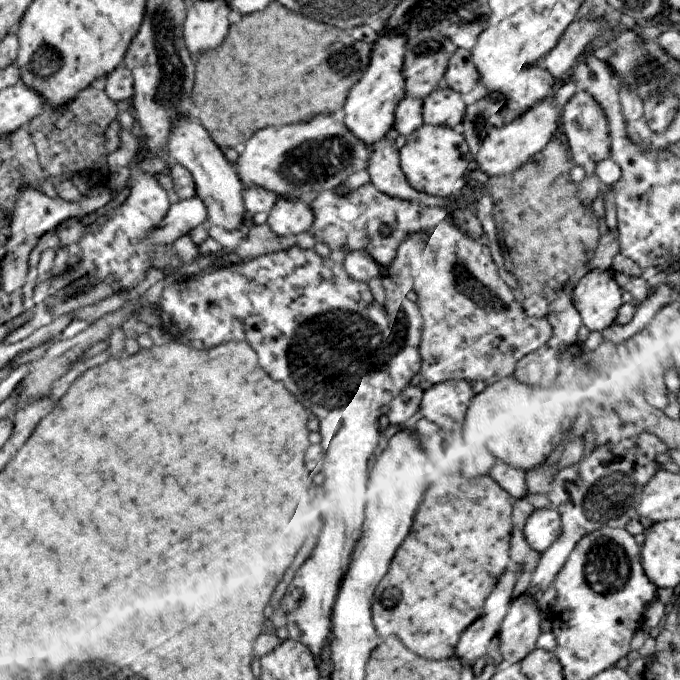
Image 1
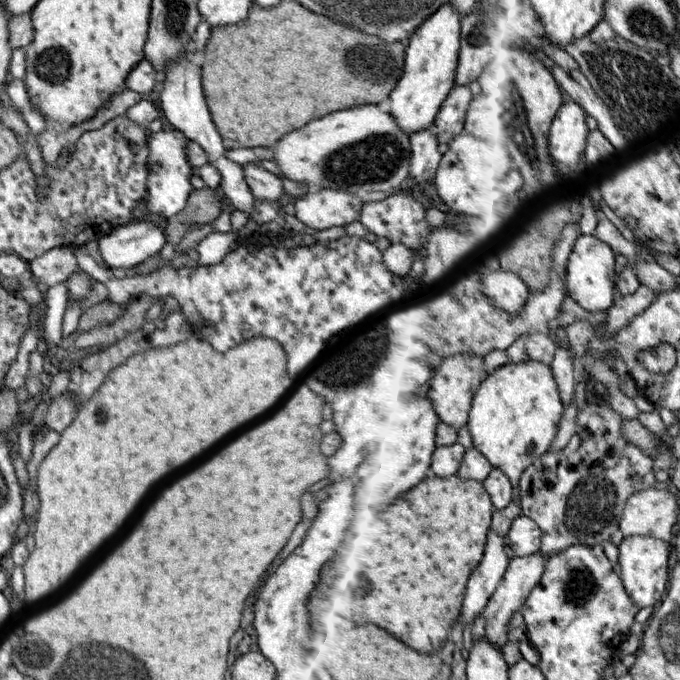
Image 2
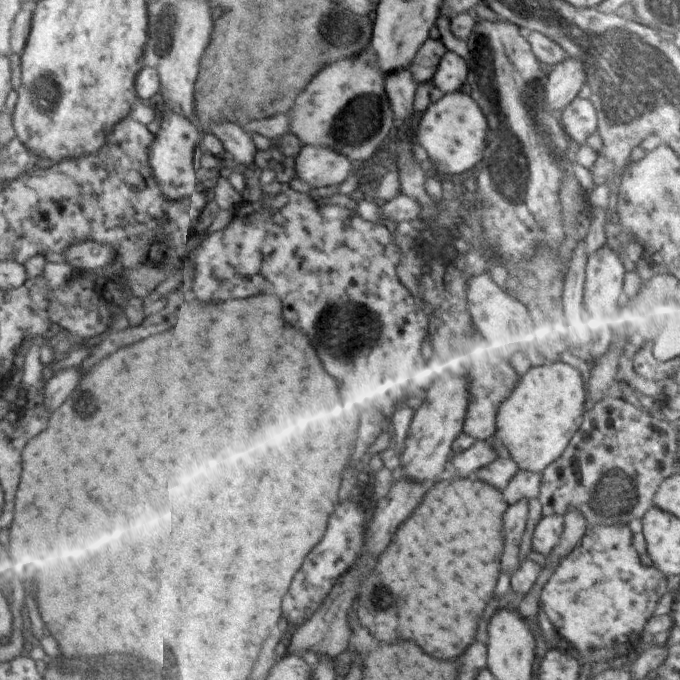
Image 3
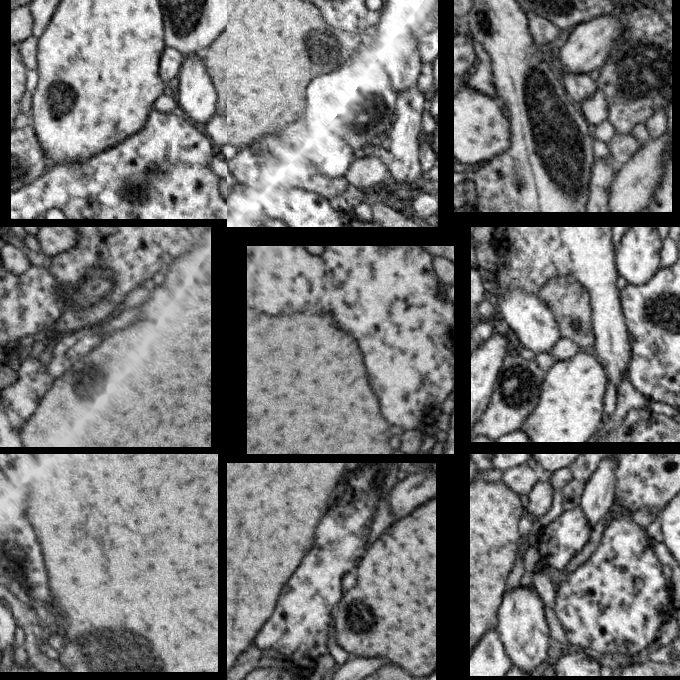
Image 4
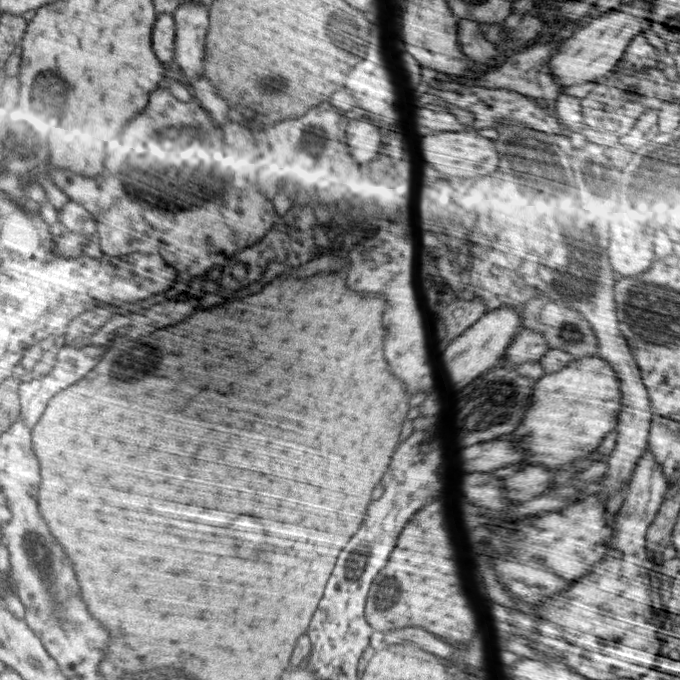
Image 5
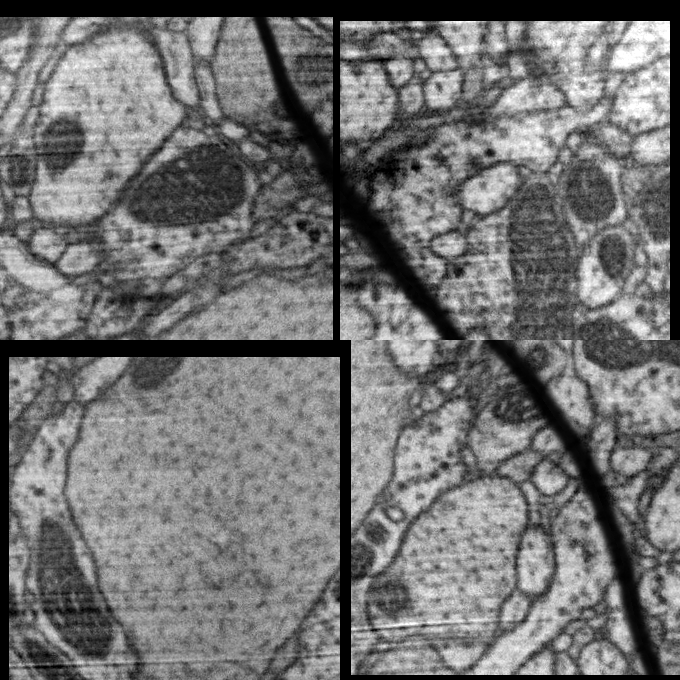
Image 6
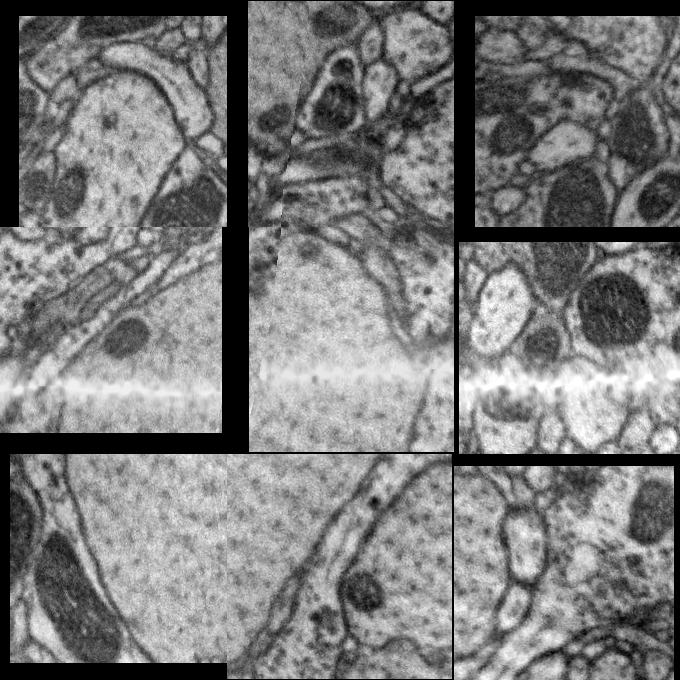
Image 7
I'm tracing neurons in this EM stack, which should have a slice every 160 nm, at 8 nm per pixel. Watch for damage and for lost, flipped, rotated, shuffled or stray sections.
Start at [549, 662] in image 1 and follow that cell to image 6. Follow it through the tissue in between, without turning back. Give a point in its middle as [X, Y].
[601, 666]

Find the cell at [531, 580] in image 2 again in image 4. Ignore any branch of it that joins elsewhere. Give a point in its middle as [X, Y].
[596, 500]

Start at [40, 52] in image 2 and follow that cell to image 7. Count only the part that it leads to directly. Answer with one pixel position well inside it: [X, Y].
[120, 142]

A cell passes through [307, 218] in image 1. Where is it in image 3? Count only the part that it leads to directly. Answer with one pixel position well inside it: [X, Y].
[316, 166]

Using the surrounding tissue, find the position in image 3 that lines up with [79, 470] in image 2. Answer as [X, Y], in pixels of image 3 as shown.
[50, 462]

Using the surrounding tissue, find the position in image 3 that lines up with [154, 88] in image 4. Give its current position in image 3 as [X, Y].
[139, 106]

